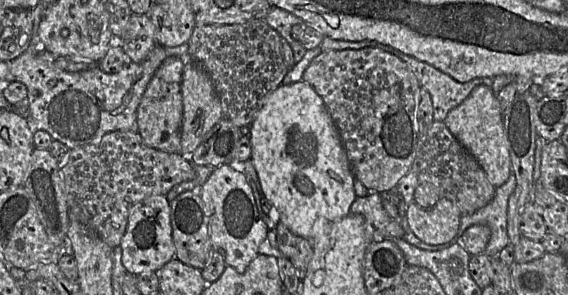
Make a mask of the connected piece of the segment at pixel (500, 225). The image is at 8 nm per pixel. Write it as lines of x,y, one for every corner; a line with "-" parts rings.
512,173
512,174
510,175
510,177
508,178
508,180
507,180
503,185
501,185
500,187
496,187
496,191
495,191
494,198
493,198
486,206
484,206
483,208
477,210
476,212
474,212
474,213
472,213
472,214
466,214
466,215
462,214
462,217
461,217
461,220
460,220
460,226
459,226
459,230
458,230
458,234
457,234
456,238
453,240
453,242
440,245
440,249
443,249
443,248
447,247
447,246
449,246
450,244
452,244
452,243
454,243
454,242
459,242
459,239
460,239
462,233
463,233
469,226
474,225
474,224
479,224
479,225
487,225
487,226
490,227
490,229
491,229
491,237
490,237
490,240
489,240
489,242
488,242
488,244
487,244
487,247
486,247
484,253
485,253
487,256
489,256
490,258
497,256
497,255
501,252
501,250
502,250
505,246
507,246
507,245
509,244
509,237
508,237
508,233
507,233
508,199
509,199
510,195
513,193
515,187
516,187
516,178
515,178
515,175

